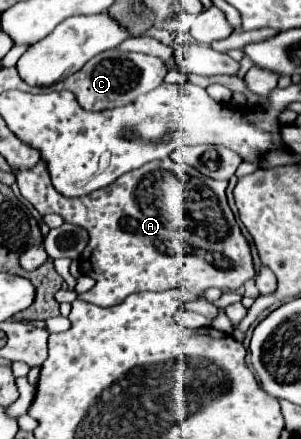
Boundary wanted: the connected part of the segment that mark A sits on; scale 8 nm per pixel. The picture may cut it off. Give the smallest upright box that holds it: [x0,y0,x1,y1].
[16,158,256,306]

